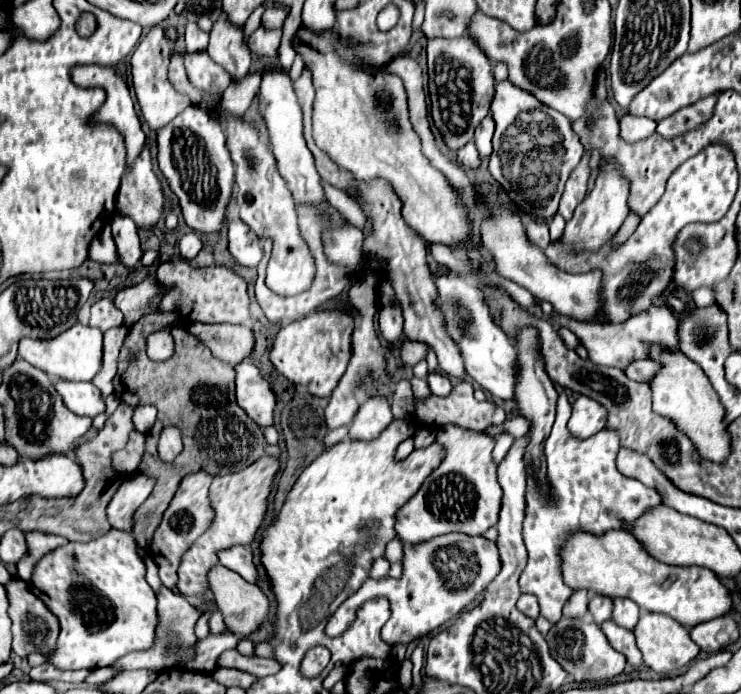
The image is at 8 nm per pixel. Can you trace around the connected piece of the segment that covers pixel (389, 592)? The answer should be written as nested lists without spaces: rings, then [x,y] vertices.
[[[444,534],[444,536],[438,536],[438,538],[434,538],[430,542],[424,542],[424,544],[405,544],[402,568],[402,576],[398,580],[394,580],[394,578],[380,578],[380,580],[368,578],[358,588],[358,592],[352,594],[348,600],[344,600],[340,604],[340,608],[334,612],[334,616],[328,620],[326,634],[332,636],[332,638],[342,636],[354,624],[356,610],[362,604],[366,604],[368,600],[374,600],[374,598],[382,596],[382,598],[386,598],[390,602],[390,612],[392,612],[390,620],[386,622],[386,626],[382,630],[384,642],[388,642],[388,644],[398,644],[398,642],[410,644],[412,640],[422,638],[424,634],[440,628],[444,622],[448,622],[456,614],[460,614],[460,610],[464,610],[484,590],[484,586],[488,586],[488,582],[500,572],[500,558],[496,554],[496,544],[488,542],[482,536],[472,538],[472,536],[466,536],[466,534]]]

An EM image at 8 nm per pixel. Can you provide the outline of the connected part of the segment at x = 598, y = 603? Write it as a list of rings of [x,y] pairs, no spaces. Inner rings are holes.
[[[594,596],[594,598],[590,598],[588,612],[590,612],[592,620],[596,624],[600,624],[612,616],[612,600],[606,596]]]

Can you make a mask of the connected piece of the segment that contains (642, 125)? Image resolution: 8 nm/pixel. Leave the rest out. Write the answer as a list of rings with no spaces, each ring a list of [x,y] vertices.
[[[622,116],[620,120],[620,138],[624,142],[636,142],[640,138],[646,138],[656,130],[656,122],[650,118],[636,118],[636,116]]]

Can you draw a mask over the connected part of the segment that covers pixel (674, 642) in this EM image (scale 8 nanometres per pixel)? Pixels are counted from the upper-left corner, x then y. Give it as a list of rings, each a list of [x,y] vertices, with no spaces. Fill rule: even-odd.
[[[642,612],[634,628],[634,636],[636,636],[636,644],[644,656],[646,666],[650,666],[656,672],[672,672],[672,670],[684,668],[700,654],[700,648],[690,640],[688,630],[664,614]]]

